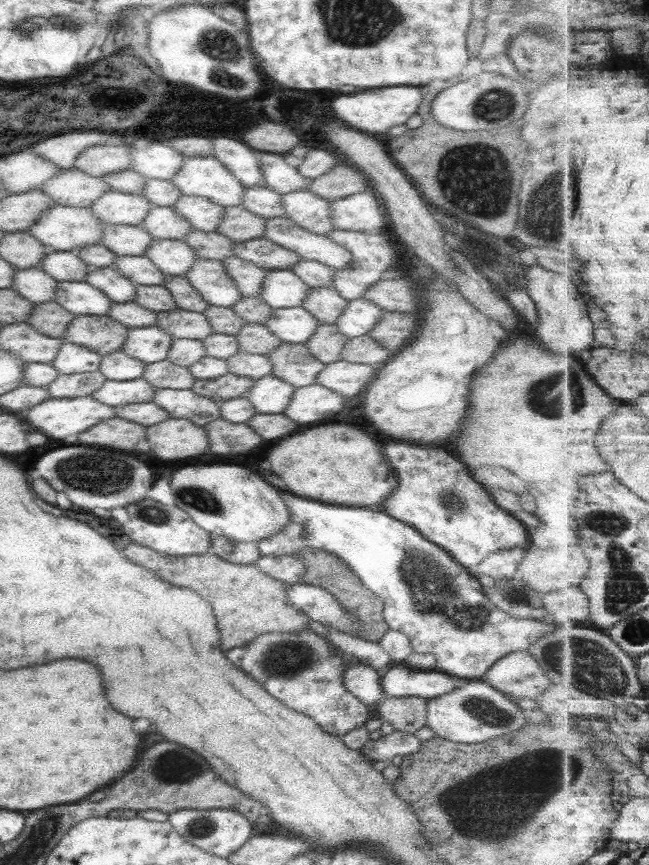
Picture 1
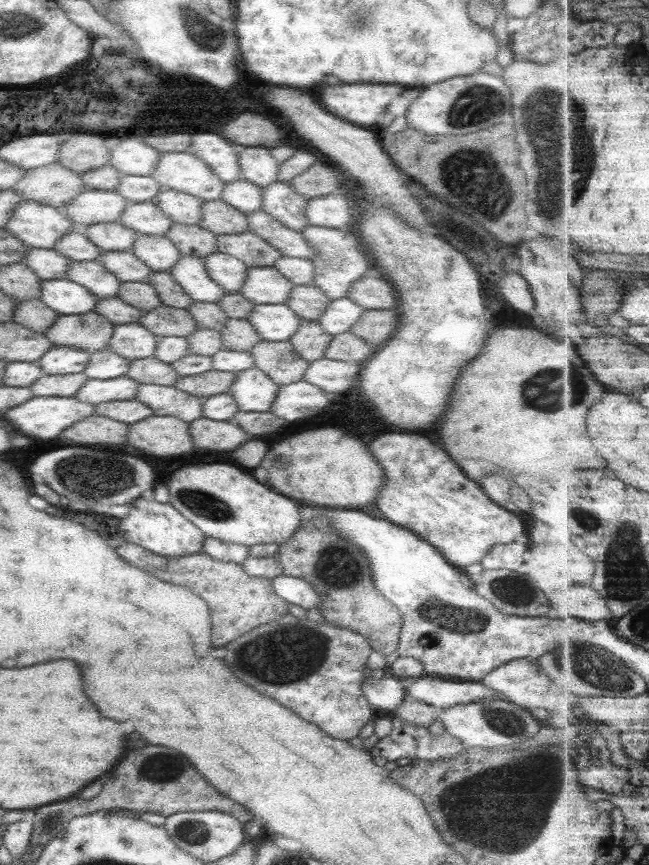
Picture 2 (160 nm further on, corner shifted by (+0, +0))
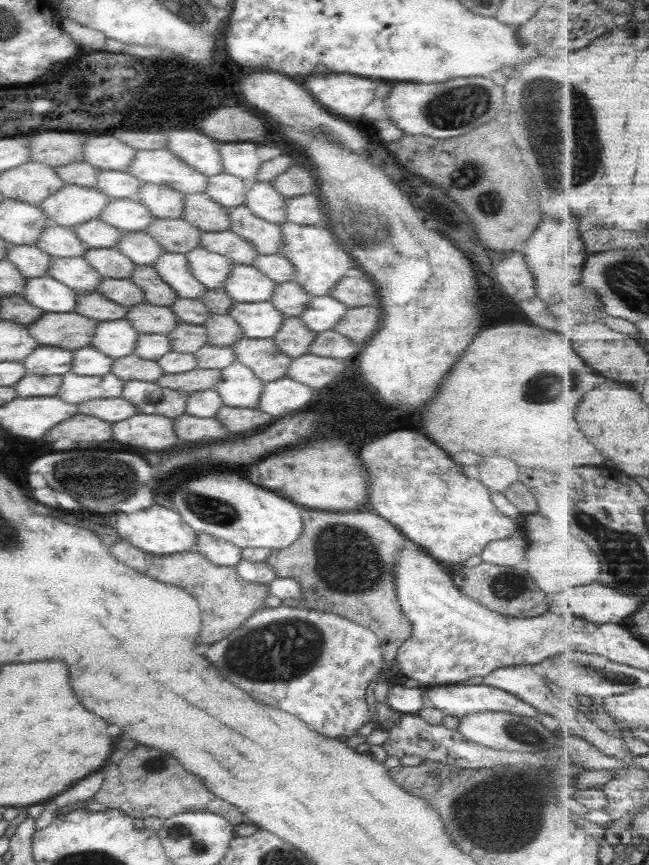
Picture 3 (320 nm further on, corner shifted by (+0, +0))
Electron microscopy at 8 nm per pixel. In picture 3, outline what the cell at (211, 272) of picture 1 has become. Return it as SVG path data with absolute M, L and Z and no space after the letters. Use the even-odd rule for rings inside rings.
M163 251L152 267L161 281L165 282L178 298L197 300L205 292L205 287L191 276L183 254Z

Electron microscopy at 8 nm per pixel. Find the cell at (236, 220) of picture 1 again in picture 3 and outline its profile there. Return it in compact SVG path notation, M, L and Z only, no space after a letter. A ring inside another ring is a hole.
M203 193L182 195L181 219L202 232L229 231L229 210L209 200Z

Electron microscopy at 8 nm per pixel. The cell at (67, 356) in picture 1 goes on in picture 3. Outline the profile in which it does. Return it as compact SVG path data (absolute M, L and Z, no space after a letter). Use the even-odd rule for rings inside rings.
M37 345L20 362L25 375L59 375L70 372L72 351Z

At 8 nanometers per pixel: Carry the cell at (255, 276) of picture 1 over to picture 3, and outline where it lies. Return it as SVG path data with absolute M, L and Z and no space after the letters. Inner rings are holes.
M200 247L189 250L185 259L191 276L206 290L223 288L227 274L234 265L230 259Z

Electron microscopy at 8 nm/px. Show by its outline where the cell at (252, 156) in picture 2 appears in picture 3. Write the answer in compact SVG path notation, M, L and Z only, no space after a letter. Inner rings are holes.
M217 143L216 144L221 173L227 173L251 183L259 163L261 162L255 154L255 144L251 143Z

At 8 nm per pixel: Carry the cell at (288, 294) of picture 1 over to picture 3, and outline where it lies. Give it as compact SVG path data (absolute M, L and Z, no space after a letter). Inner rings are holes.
M234 264L227 274L222 290L234 303L269 301L275 283L253 266Z

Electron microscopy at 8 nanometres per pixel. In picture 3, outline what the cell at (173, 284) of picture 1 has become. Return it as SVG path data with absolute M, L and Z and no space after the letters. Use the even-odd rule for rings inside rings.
M135 265L128 280L141 289L146 304L168 307L177 298L173 290L156 275L153 267Z

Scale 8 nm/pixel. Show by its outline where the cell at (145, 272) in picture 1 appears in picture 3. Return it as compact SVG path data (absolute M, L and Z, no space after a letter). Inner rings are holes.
M114 248L86 249L82 257L100 278L127 279L135 267Z

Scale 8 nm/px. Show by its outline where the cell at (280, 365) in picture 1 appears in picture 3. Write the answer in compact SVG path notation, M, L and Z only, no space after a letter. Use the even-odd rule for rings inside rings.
M240 338L231 346L235 362L249 368L251 373L266 383L285 378L285 370L293 359L281 354L270 338Z

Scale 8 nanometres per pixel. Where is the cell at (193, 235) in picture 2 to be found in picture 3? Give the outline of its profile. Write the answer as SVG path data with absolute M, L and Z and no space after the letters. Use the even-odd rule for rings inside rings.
M151 219L149 226L143 231L164 252L187 254L193 248L199 248L201 231L183 219Z

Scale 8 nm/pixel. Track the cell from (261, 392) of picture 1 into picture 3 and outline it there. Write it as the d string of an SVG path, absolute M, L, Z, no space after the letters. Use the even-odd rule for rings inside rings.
M237 362L218 372L221 378L212 388L217 391L222 406L255 409L263 382L259 381L249 368Z

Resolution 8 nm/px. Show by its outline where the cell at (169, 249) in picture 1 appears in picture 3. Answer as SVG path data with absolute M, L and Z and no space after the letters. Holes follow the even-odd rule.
M145 232L123 233L117 239L116 249L121 255L129 258L133 265L150 266L163 254L163 249L157 245Z

